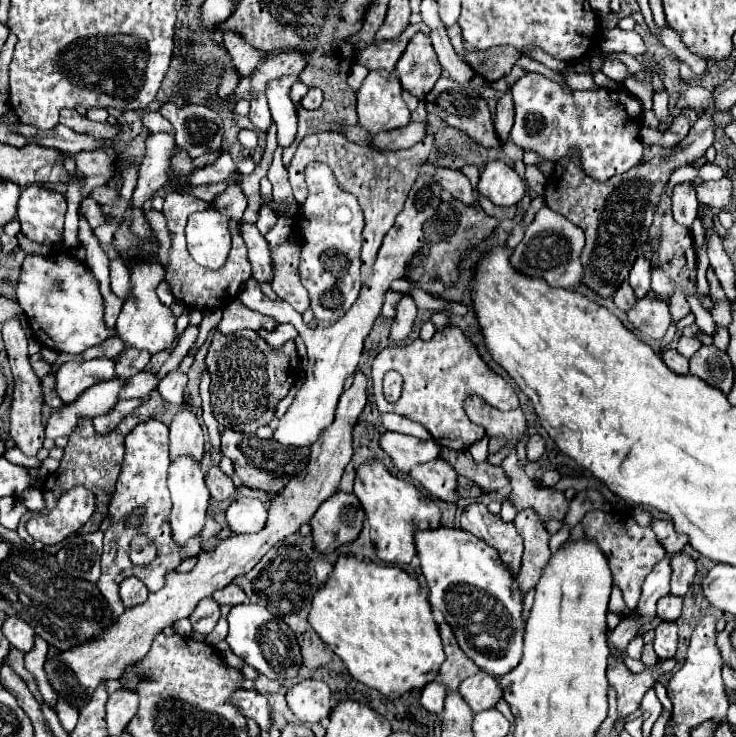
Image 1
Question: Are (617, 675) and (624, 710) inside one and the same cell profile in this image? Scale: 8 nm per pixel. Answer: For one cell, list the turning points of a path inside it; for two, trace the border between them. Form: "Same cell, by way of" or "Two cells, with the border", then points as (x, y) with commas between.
Same cell, by way of (627, 693)

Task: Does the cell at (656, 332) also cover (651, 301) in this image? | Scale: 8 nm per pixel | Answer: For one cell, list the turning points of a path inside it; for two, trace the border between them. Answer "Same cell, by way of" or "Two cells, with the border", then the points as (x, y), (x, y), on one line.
Same cell, by way of (659, 329)

